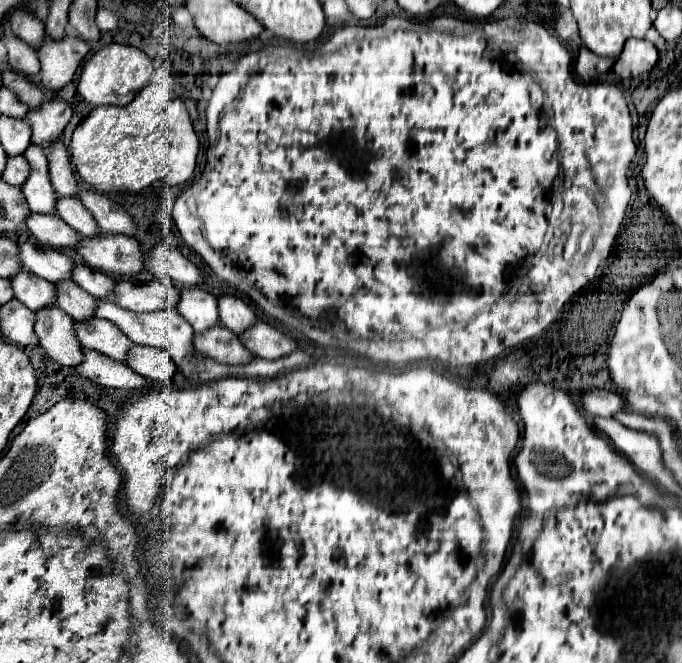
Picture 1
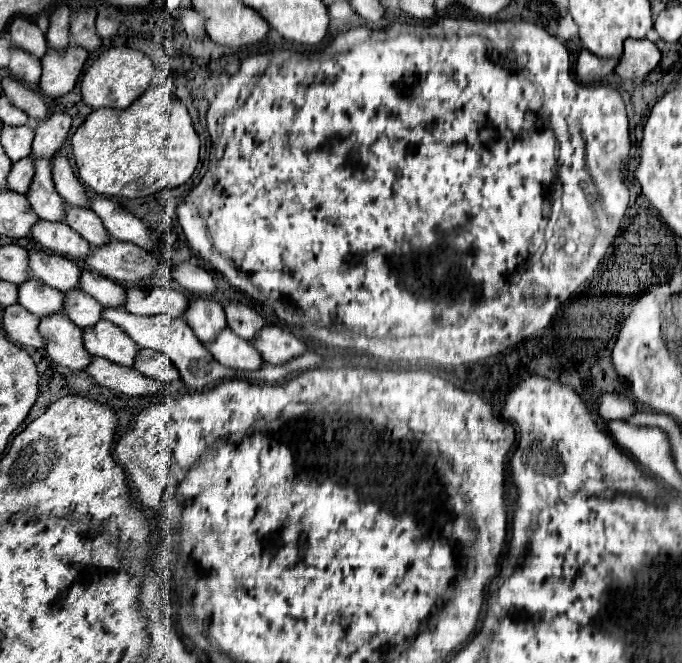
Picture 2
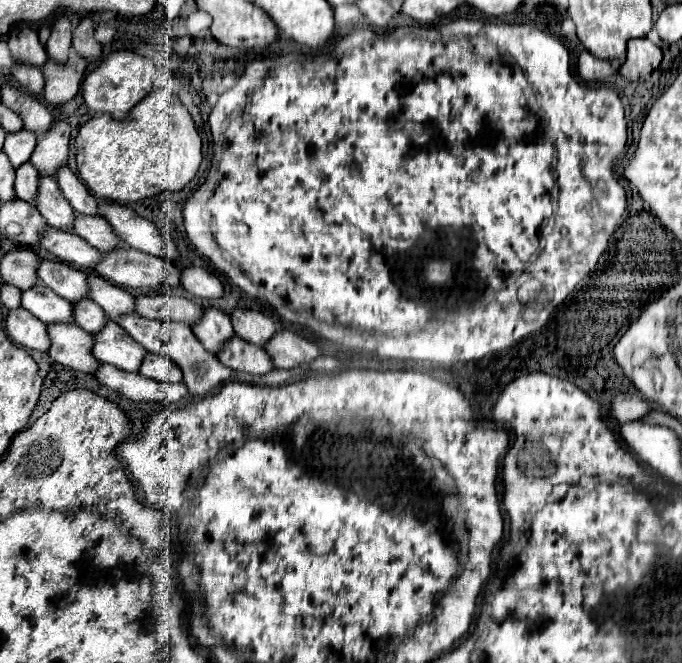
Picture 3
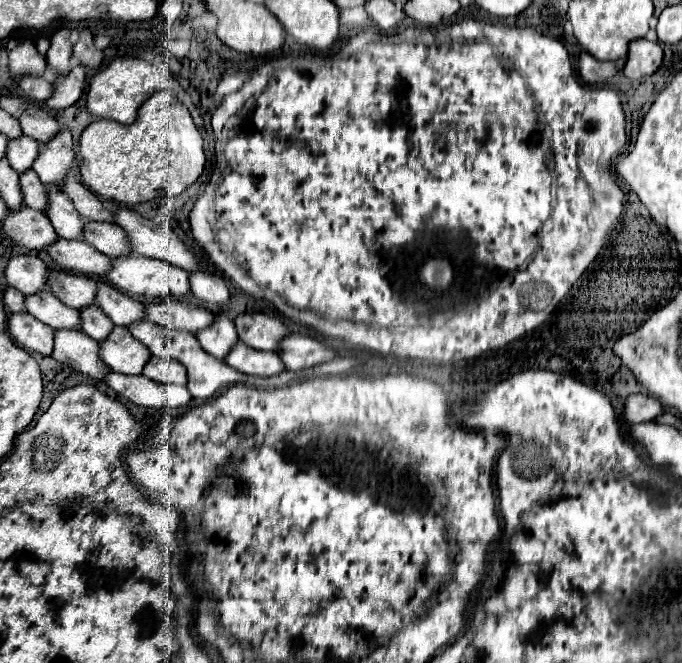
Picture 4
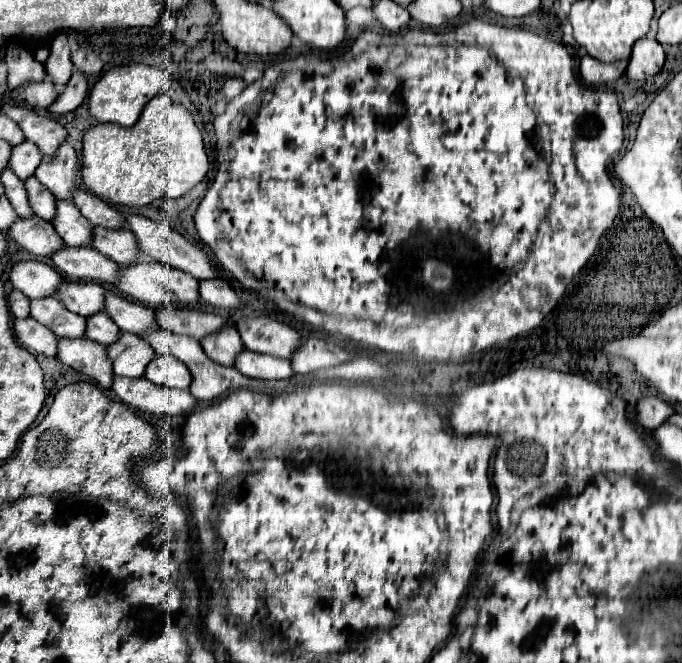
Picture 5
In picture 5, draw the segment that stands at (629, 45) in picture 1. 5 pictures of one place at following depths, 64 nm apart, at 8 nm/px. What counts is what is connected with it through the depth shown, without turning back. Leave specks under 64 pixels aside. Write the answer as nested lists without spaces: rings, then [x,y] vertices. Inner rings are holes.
[[[642,38],[634,44],[634,54],[626,68],[626,76],[630,80],[646,80],[648,76],[656,76],[664,66],[664,50],[656,40]]]

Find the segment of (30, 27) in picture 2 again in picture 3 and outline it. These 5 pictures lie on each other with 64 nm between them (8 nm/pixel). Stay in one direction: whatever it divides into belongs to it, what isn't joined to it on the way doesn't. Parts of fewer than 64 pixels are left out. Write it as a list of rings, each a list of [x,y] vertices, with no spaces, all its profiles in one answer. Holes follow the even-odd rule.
[[[26,24],[14,26],[14,30],[8,36],[8,46],[10,46],[12,60],[16,64],[28,64],[28,66],[42,70],[44,62],[48,60],[46,50],[38,42],[36,30]]]

